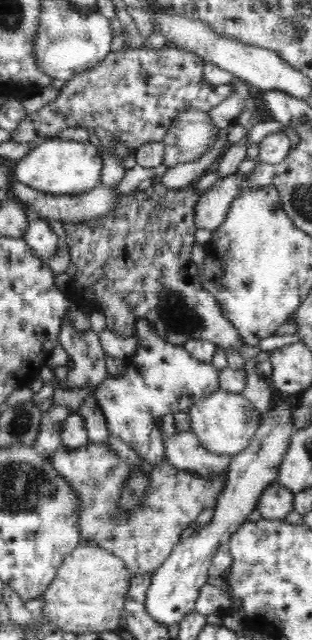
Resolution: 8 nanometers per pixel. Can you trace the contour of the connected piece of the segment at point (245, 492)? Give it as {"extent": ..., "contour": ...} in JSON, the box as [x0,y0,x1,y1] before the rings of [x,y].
{"extent":[144,397,296,624],"contour":[[[279,397],[275,401],[274,407],[262,417],[262,423],[251,438],[249,446],[231,455],[226,484],[218,496],[211,521],[187,533],[151,578],[144,608],[159,624],[176,624],[195,611],[201,587],[207,585],[210,576],[213,554],[221,544],[229,542],[229,538],[239,530],[239,526],[248,521],[247,516],[257,508],[265,488],[269,488],[273,482],[278,482],[279,464],[291,444],[291,436],[296,432],[291,410],[291,404],[283,398]]]}

